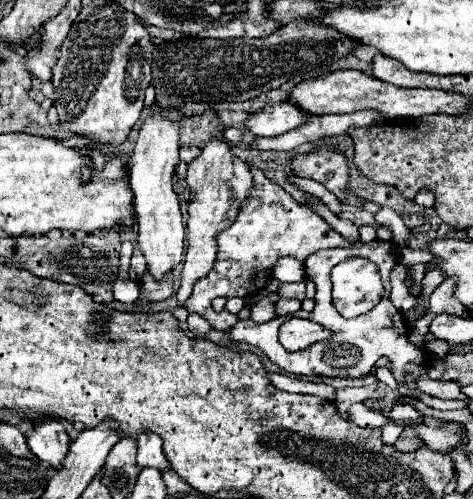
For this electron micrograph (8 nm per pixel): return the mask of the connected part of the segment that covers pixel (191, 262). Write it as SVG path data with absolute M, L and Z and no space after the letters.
M211 139L201 149L201 155L195 157L187 165L187 187L193 191L193 199L189 205L189 221L187 221L187 255L185 255L185 267L181 275L181 287L177 291L177 299L183 305L191 297L193 283L201 277L205 277L215 263L217 257L217 243L215 237L221 229L227 229L241 209L251 185L253 177L249 167L235 157L231 147L225 141Z

